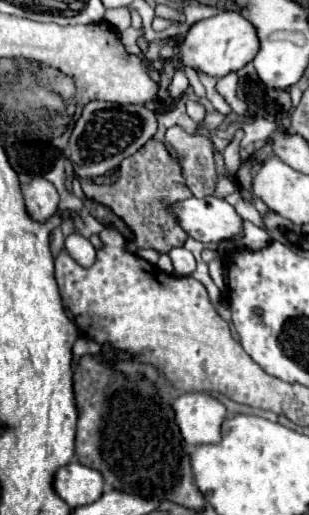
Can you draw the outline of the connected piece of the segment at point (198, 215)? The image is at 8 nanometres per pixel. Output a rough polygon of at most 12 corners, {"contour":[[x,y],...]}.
{"contour":[[189,198],[173,212],[207,244],[243,236],[243,218],[221,198]]}

